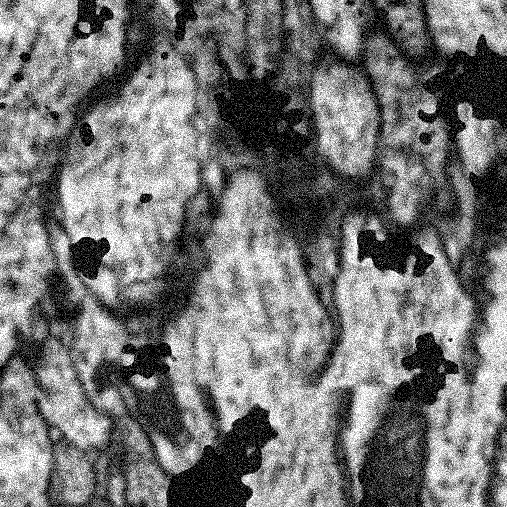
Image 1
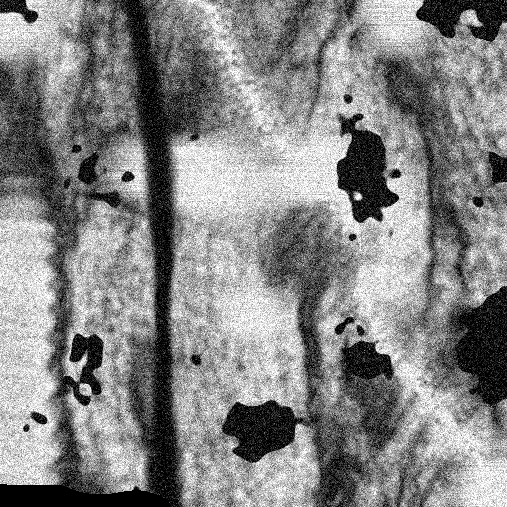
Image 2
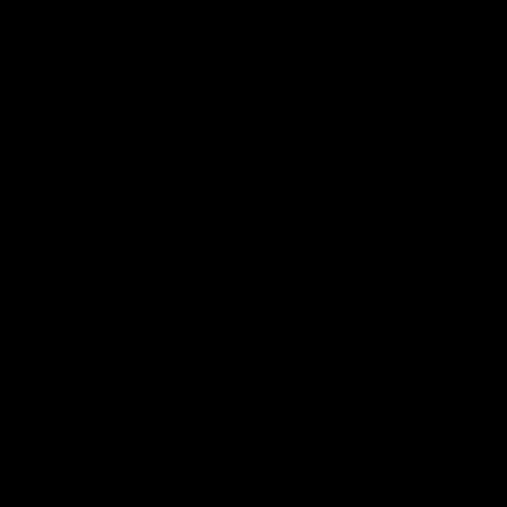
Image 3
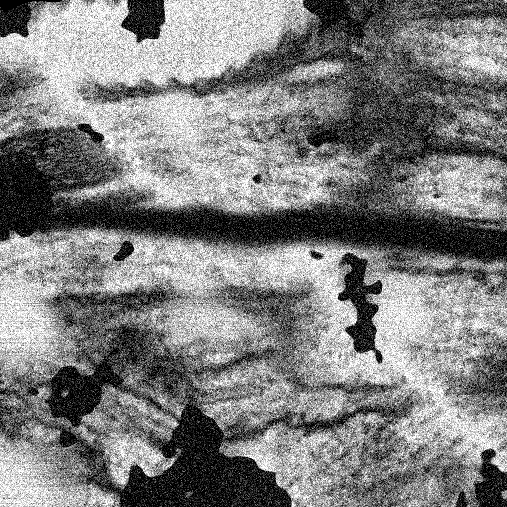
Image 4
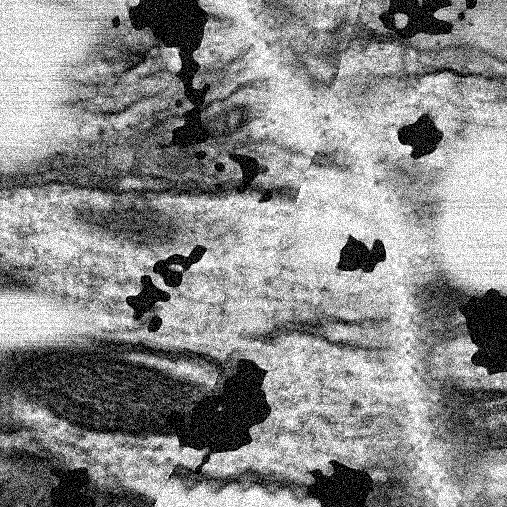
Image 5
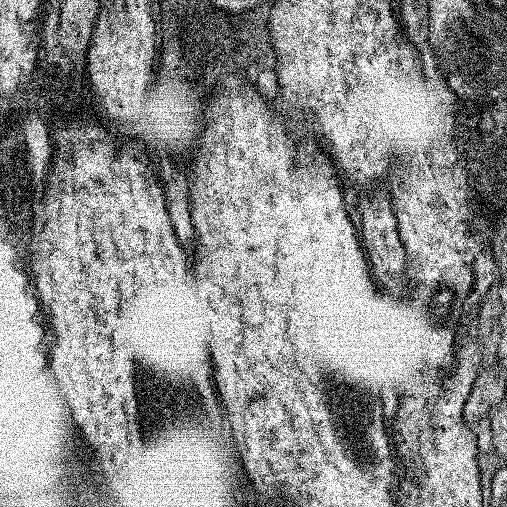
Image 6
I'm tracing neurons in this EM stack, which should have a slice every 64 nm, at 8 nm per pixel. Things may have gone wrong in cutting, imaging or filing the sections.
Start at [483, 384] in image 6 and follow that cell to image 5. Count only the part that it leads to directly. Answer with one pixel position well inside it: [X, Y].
[114, 99]

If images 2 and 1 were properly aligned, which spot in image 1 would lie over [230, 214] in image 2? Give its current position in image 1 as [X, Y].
[227, 230]

